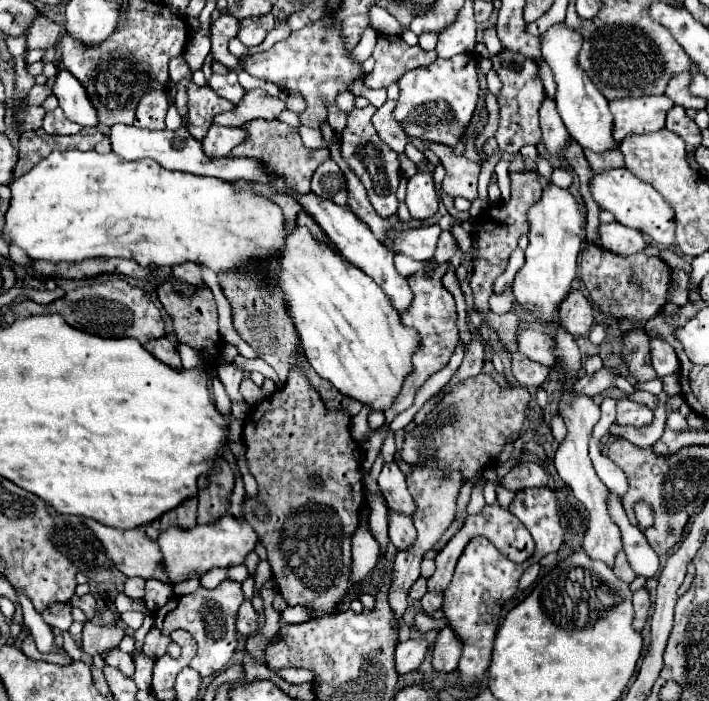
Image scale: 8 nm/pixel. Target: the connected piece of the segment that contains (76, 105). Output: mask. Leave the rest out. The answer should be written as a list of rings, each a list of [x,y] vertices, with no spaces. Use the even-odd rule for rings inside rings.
[[[60,70],[54,80],[54,96],[60,102],[66,118],[80,124],[80,126],[96,126],[98,118],[90,100],[86,98],[84,86],[66,70]]]

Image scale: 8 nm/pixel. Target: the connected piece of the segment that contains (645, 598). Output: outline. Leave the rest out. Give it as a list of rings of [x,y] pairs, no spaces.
[[[640,588],[638,592],[634,592],[634,628],[640,632],[648,620],[648,612],[650,612],[650,596],[646,588]]]

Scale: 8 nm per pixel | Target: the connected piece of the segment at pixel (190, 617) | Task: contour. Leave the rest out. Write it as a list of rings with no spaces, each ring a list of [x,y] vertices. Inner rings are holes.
[[[226,578],[214,590],[208,590],[202,586],[194,594],[168,598],[166,606],[162,606],[154,614],[154,624],[166,636],[176,628],[188,630],[194,636],[194,640],[198,642],[198,654],[192,660],[190,668],[194,668],[202,678],[208,678],[208,676],[218,674],[222,668],[226,668],[230,664],[230,658],[236,650],[236,638],[238,638],[234,624],[236,624],[238,606],[242,604],[242,600],[244,600],[244,596],[240,590],[240,582]],[[218,620],[224,624],[218,624]]]

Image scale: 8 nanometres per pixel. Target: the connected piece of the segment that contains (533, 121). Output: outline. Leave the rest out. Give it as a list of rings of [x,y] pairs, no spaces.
[[[502,50],[496,58],[492,58],[492,66],[502,80],[502,90],[498,96],[500,126],[496,132],[496,142],[500,150],[508,154],[518,154],[524,144],[538,146],[540,144],[538,112],[546,98],[542,78],[538,76],[538,64],[530,62],[528,58],[518,58],[518,54],[506,54],[506,50]]]

